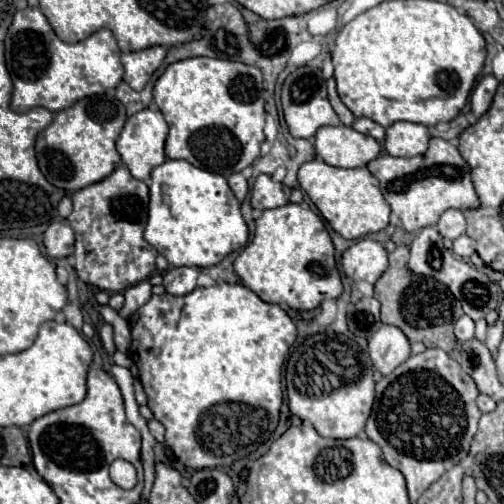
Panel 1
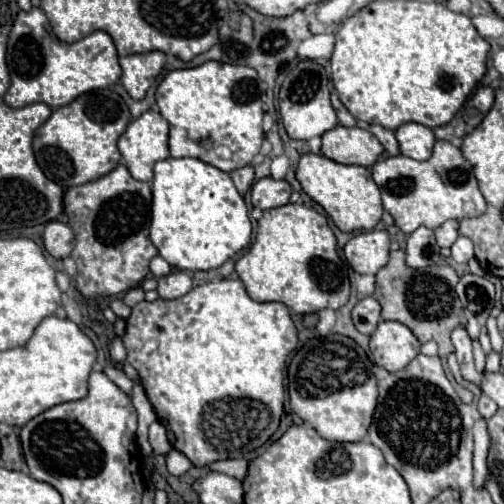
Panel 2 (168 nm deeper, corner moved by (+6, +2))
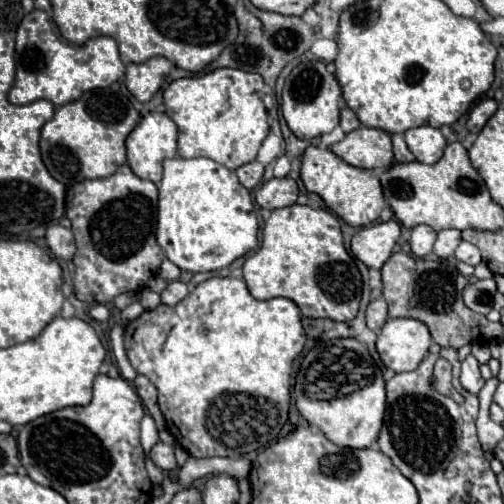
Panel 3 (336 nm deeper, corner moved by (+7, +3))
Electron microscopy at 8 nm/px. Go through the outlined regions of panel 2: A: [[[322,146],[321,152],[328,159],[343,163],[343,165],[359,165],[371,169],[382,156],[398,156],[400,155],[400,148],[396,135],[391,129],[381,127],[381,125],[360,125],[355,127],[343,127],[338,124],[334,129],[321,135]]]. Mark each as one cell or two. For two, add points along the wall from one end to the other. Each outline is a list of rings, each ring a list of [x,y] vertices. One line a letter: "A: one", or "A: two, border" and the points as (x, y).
A: two, border (363, 127), (377, 139), (386, 154)

